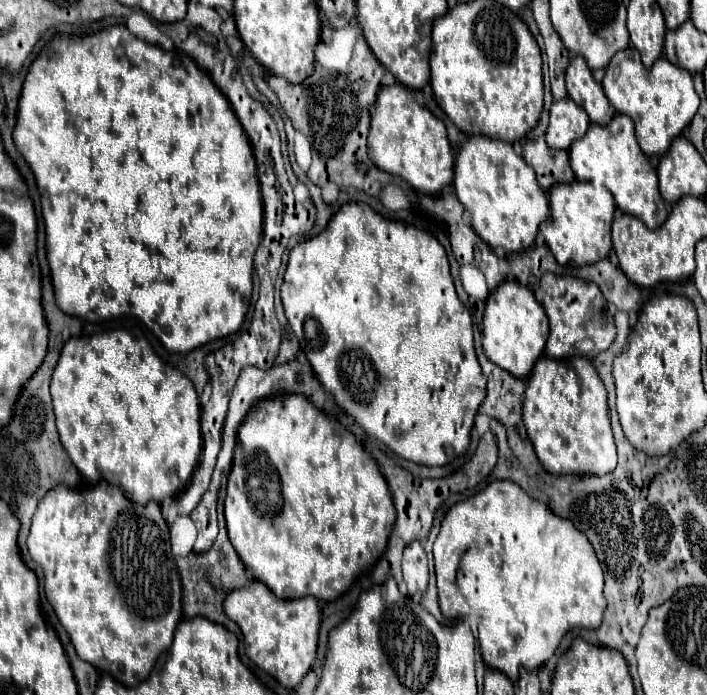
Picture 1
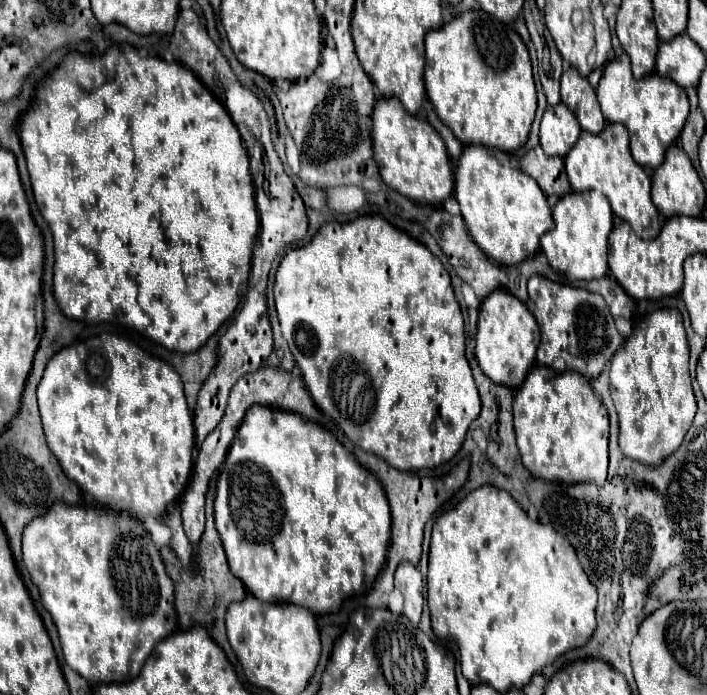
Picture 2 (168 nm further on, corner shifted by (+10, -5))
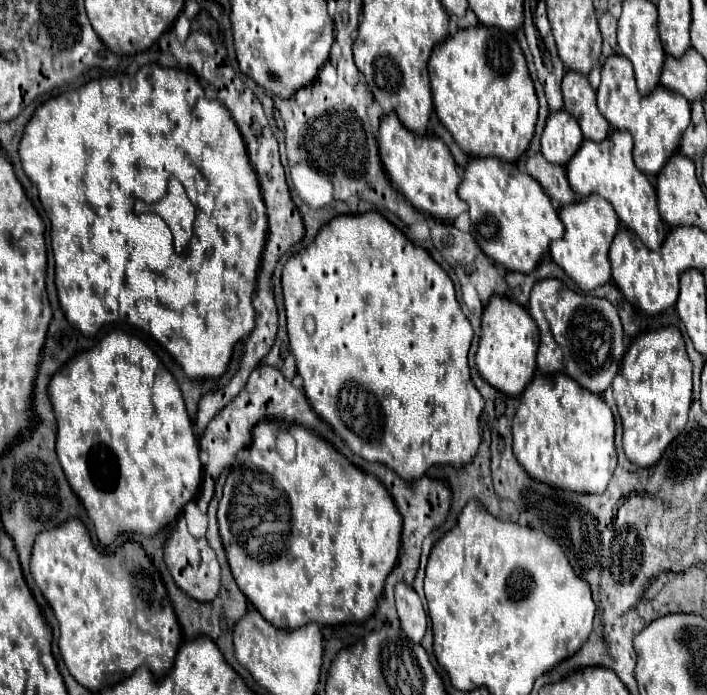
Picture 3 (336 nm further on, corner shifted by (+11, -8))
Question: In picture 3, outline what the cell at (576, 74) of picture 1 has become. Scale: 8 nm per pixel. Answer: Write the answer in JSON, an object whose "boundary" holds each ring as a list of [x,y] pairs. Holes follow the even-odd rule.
{"boundary":[[[567,71],[561,83],[563,109],[577,119],[585,139],[603,141],[609,135],[609,123],[597,109],[597,95],[581,73]]]}

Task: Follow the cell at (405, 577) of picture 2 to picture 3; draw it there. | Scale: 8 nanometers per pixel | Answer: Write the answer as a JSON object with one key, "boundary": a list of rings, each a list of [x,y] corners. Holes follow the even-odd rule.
{"boundary":[[[397,585],[395,589],[395,601],[397,601],[397,613],[401,619],[401,627],[407,633],[407,637],[415,643],[419,643],[425,635],[427,627],[427,615],[423,609],[423,603],[415,589],[411,585]]]}

